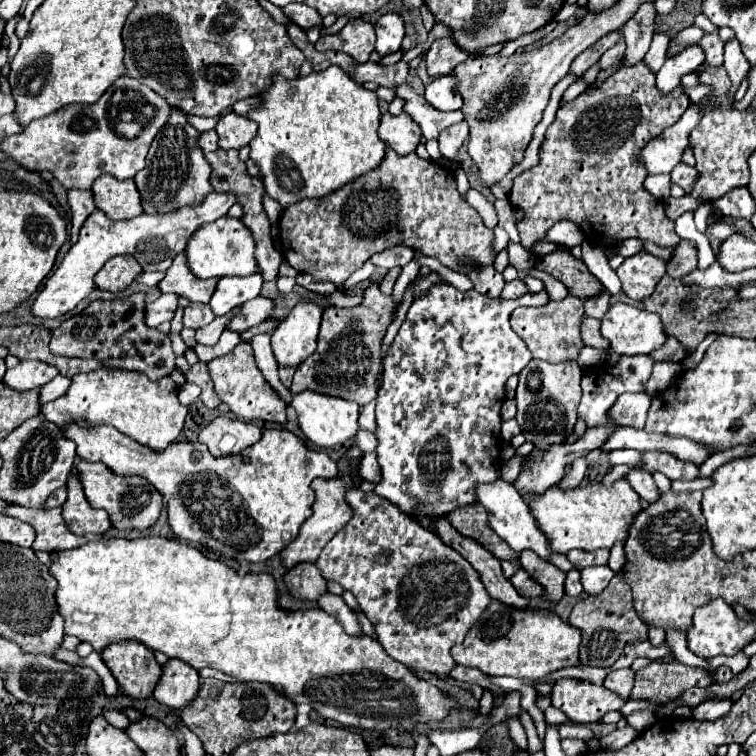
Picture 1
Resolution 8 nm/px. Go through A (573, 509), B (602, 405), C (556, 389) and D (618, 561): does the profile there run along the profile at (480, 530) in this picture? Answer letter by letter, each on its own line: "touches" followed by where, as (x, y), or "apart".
A: apart
B: apart
C: apart
D: apart

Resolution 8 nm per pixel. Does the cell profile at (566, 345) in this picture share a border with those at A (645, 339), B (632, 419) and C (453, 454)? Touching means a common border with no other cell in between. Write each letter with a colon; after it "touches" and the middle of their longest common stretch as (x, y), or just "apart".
A: apart
B: apart
C: touches (517, 333)

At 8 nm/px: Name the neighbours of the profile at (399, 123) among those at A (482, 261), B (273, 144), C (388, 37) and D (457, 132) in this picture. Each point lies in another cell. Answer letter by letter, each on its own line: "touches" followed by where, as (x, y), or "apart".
A: touches (398, 153)
B: touches (378, 134)
C: apart
D: apart

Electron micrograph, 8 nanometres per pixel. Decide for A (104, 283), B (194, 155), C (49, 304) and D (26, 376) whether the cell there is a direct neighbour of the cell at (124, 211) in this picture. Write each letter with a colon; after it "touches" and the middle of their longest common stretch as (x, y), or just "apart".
A: apart
B: touches (139, 195)
C: touches (117, 219)
D: apart

